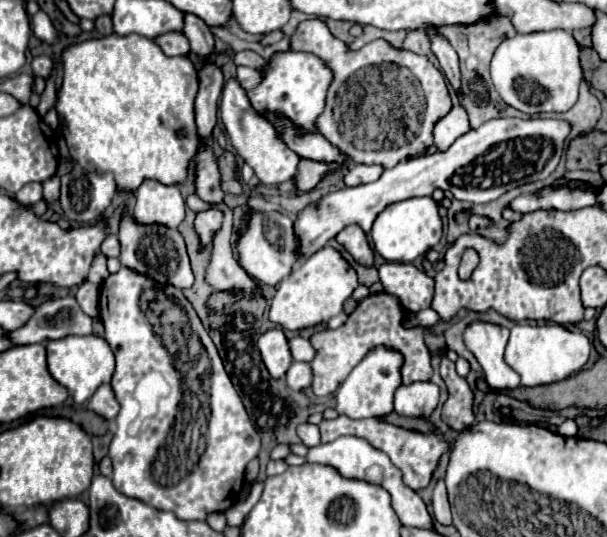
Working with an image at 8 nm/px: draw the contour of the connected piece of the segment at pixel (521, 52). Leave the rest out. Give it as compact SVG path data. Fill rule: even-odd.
M550 30L516 34L496 48L490 64L492 82L502 100L520 112L566 112L576 104L578 86L582 82L578 56L580 46L570 32Z

